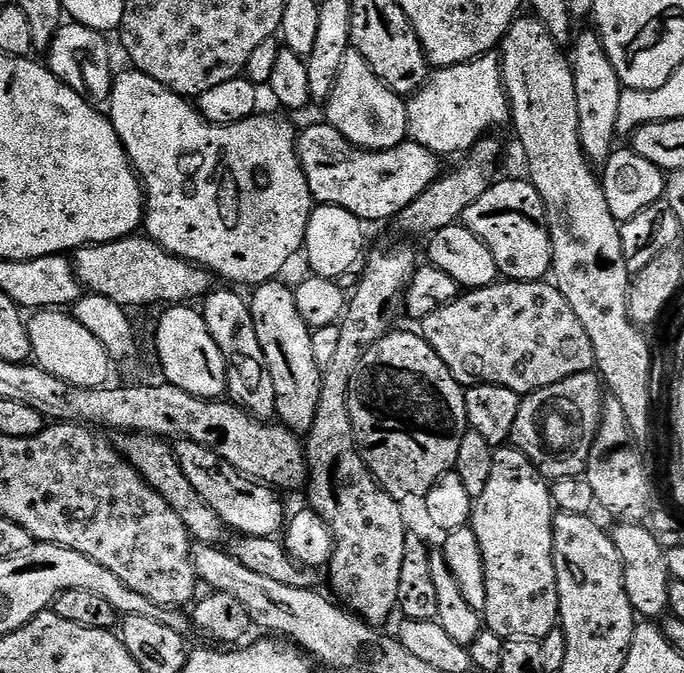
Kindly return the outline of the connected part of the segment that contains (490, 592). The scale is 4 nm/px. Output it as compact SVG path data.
M496 464L487 469L484 477L484 485L482 490L474 497L474 503L470 513L470 527L473 538L476 541L476 550L479 553L480 567L484 577L484 606L483 615L486 617L486 628L493 632L500 640L512 640L508 642L528 642L524 640L540 640L548 631L554 628L554 608L550 603L550 580L546 575L546 565L550 560L550 516L544 513L544 500L546 504L546 488L539 484L541 481L535 475L531 476L528 472L523 472L520 468L515 468L512 464Z

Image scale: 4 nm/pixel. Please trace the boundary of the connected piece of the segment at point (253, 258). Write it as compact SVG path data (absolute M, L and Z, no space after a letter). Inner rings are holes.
M139 74L132 76L120 76L112 84L112 89L108 92L108 112L106 119L108 127L112 130L112 135L116 137L123 155L126 157L133 173L138 177L142 185L143 215L142 228L146 233L147 239L168 252L169 255L177 259L187 261L193 266L207 270L213 277L221 276L229 285L252 284L259 286L275 281L276 275L288 264L288 259L292 255L301 251L304 243L304 227L307 225L310 213L310 204L306 199L306 189L303 177L300 175L300 168L296 162L296 149L293 137L288 137L288 132L272 116L260 116L253 114L247 120L239 120L237 124L225 124L213 127L212 132L204 132L205 125L197 118L191 103L185 102L174 92L158 90L157 85L149 82L148 78Z

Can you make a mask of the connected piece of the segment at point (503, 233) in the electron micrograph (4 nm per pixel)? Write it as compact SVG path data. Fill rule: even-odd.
M512 180L493 183L462 217L462 228L483 245L496 263L497 273L508 282L540 282L549 275L552 245L547 231L536 224L528 213L523 190Z

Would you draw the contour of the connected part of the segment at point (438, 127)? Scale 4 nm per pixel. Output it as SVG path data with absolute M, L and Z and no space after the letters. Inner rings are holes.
M489 55L480 56L465 64L437 69L432 75L405 103L405 135L411 143L437 156L456 151L465 153L489 131L486 129L492 124L490 103L494 100L494 82L499 77L499 63Z

